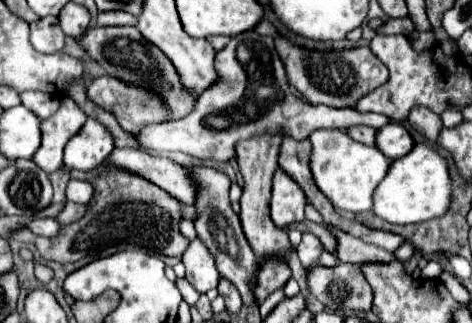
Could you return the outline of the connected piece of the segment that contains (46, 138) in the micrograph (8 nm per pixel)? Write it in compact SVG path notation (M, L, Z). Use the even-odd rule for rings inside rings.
M63 98L61 108L41 122L41 146L33 156L33 162L47 174L63 166L63 148L71 136L75 136L85 124L85 112L71 100Z

